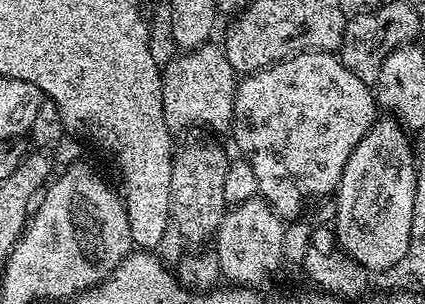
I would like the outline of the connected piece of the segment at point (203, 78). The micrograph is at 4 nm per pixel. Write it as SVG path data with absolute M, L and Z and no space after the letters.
M209 43L200 49L181 52L167 66L163 66L160 82L162 83L162 115L168 132L179 135L183 129L192 129L201 125L204 129L227 130L232 124L234 99L238 75L230 67L223 48L219 44Z

